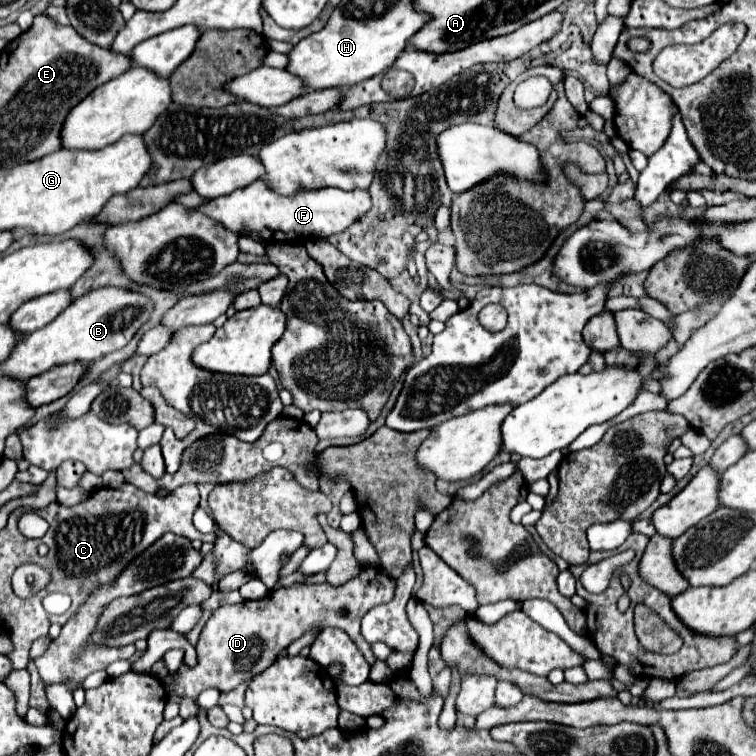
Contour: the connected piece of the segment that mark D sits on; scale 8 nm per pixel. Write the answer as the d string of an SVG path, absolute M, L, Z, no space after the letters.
M364 567L360 577L350 579L346 585L334 587L328 583L320 585L292 585L270 591L258 601L242 601L238 605L222 605L206 621L200 641L196 645L198 665L186 667L180 665L180 675L176 681L170 677L164 679L166 691L176 691L180 697L196 699L200 691L214 687L220 691L230 691L242 681L250 681L254 675L268 669L284 649L304 635L310 627L338 627L348 633L356 643L366 661L374 663L376 657L370 649L370 643L360 633L362 617L376 605L388 603L394 597L394 579L384 573L380 567Z

